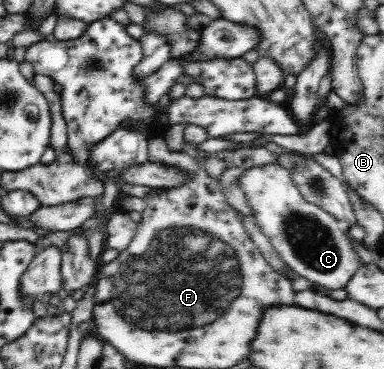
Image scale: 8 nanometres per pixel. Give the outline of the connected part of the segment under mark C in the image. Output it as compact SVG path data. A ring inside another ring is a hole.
M273 162L272 164L246 169L240 175L237 183L252 207L252 215L256 225L271 240L273 248L289 269L314 284L323 285L323 288L327 290L344 289L349 284L350 278L360 269L360 262L357 254L350 246L351 237L347 228L324 209L309 203L300 194L285 166Z

